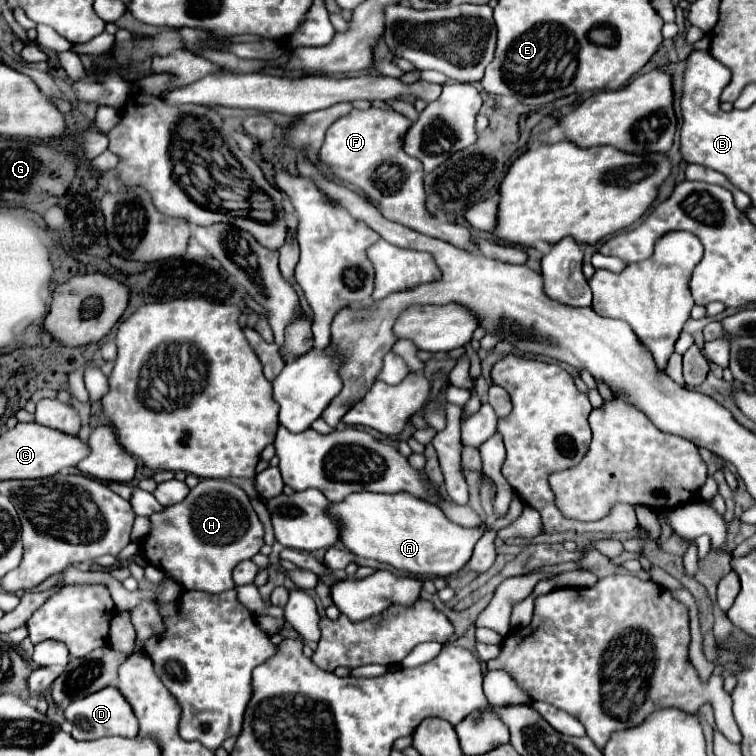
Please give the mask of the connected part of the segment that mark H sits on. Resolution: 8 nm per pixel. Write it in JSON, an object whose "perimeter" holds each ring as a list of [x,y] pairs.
{"perimeter":[[[200,480],[182,502],[168,506],[160,514],[152,514],[150,520],[152,530],[140,542],[140,552],[146,556],[146,560],[150,560],[152,566],[168,572],[176,582],[180,582],[184,590],[220,594],[224,590],[234,588],[236,584],[232,580],[232,570],[236,568],[236,564],[252,558],[264,546],[264,526],[258,520],[246,492],[226,480]]]}

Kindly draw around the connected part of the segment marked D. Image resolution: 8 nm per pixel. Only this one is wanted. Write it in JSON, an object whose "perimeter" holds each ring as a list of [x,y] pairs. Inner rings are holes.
{"perimeter":[[[114,686],[102,688],[94,694],[90,694],[90,696],[84,696],[82,700],[72,700],[70,706],[64,710],[64,716],[66,716],[66,720],[72,722],[72,726],[74,726],[72,736],[76,740],[94,740],[94,738],[114,736],[114,734],[124,734],[128,738],[134,738],[140,730],[138,728],[138,718],[134,714],[132,706]]]}

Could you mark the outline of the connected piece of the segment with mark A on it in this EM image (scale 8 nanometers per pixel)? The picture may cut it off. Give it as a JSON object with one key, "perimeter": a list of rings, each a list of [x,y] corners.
{"perimeter":[[[358,492],[350,494],[342,502],[330,504],[328,514],[334,516],[334,520],[338,522],[340,542],[352,554],[376,560],[380,564],[388,564],[394,570],[410,574],[450,576],[470,560],[474,544],[486,530],[498,531],[510,525],[521,515],[523,508],[523,500],[514,492],[509,510],[503,518],[497,519],[484,530],[472,530],[450,522],[440,508],[420,498],[414,498],[408,492],[398,494]]]}

